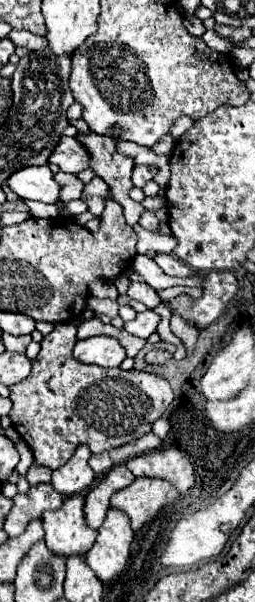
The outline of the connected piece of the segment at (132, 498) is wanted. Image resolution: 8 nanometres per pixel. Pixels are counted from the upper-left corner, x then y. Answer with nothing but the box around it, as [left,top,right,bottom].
[111,479,179,533]

